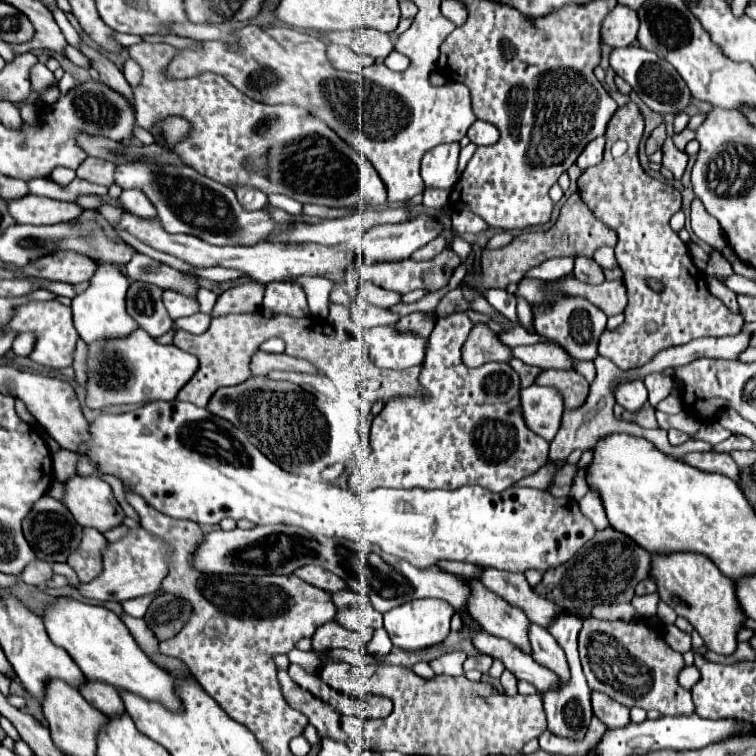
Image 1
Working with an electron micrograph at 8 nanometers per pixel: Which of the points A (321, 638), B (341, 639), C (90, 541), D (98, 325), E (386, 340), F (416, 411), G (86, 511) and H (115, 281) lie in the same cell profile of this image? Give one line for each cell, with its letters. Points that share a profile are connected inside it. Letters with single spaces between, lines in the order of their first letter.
A B
C
D H
E
F
G

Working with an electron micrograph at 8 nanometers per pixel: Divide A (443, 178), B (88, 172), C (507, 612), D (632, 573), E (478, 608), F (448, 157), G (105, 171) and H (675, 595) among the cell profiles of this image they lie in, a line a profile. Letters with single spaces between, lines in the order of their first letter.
A F
B G
C E
D
H

